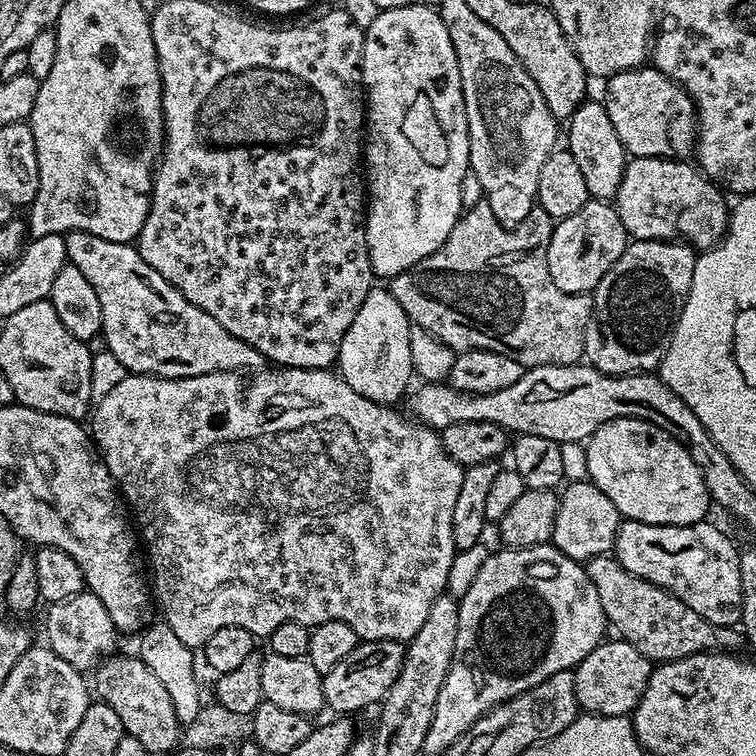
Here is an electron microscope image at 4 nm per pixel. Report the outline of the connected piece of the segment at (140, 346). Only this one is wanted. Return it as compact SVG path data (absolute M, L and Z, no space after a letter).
M89 232L67 233L64 245L68 255L67 263L73 264L82 272L98 296L102 339L108 343L113 358L124 370L141 376L164 376L168 380L181 380L198 374L244 372L265 367L266 361L262 353L254 350L254 346L242 342L242 338L234 338L230 330L214 322L210 314L194 306L177 288L170 286L170 282L166 282L166 278L162 278L162 274L158 274L154 266L141 258L139 247L122 242L106 242L106 238L98 238Z

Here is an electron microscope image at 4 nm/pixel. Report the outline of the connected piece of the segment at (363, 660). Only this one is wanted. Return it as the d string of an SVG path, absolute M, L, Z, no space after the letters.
M366 640L357 643L356 648L350 650L350 654L346 654L346 658L342 658L342 662L338 662L338 666L323 673L322 694L325 705L329 709L332 707L336 711L333 713L336 714L352 714L348 712L360 712L363 708L370 707L371 704L379 705L390 690L390 686L394 686L394 678L398 678L398 674L402 670L404 649L405 645L398 640Z

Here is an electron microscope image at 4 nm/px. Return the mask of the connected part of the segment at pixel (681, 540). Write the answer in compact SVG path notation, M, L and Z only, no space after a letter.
M621 519L614 555L630 574L674 594L706 622L731 628L741 623L742 582L740 553L724 532L709 522L699 524L647 524Z

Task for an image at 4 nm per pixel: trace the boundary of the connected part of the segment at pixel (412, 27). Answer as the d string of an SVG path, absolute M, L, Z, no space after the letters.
M414 2L410 6L398 6L397 8L385 8L380 11L370 22L370 26L364 29L364 49L362 50L362 87L366 93L366 139L362 144L362 160L366 165L366 242L368 253L372 263L373 273L377 277L391 278L397 276L402 270L422 262L434 250L450 238L450 230L456 228L460 221L464 203L462 202L462 178L470 170L468 159L470 158L470 138L468 137L468 119L466 118L466 106L462 94L462 74L458 70L458 58L454 54L454 42L450 42L450 34L442 22L439 11L435 7L427 8L420 2Z

